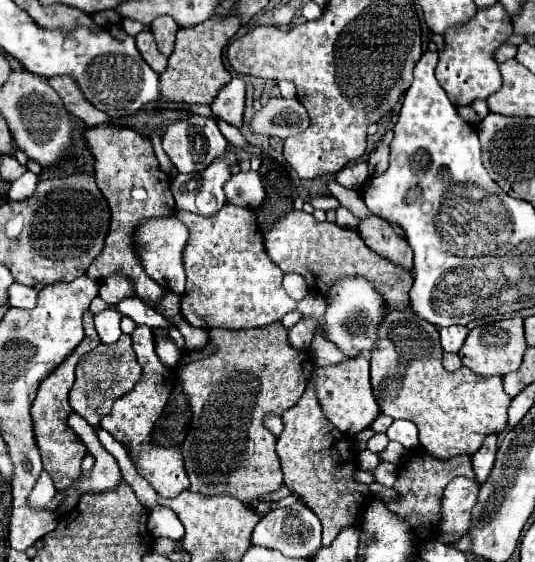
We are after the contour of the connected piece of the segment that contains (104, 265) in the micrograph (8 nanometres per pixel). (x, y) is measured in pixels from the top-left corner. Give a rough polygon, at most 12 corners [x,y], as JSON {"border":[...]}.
{"border":[[88,127],[94,177],[112,211],[86,275],[134,279],[154,305],[166,293],[134,257],[142,219],[174,213],[170,179],[148,137]]}

